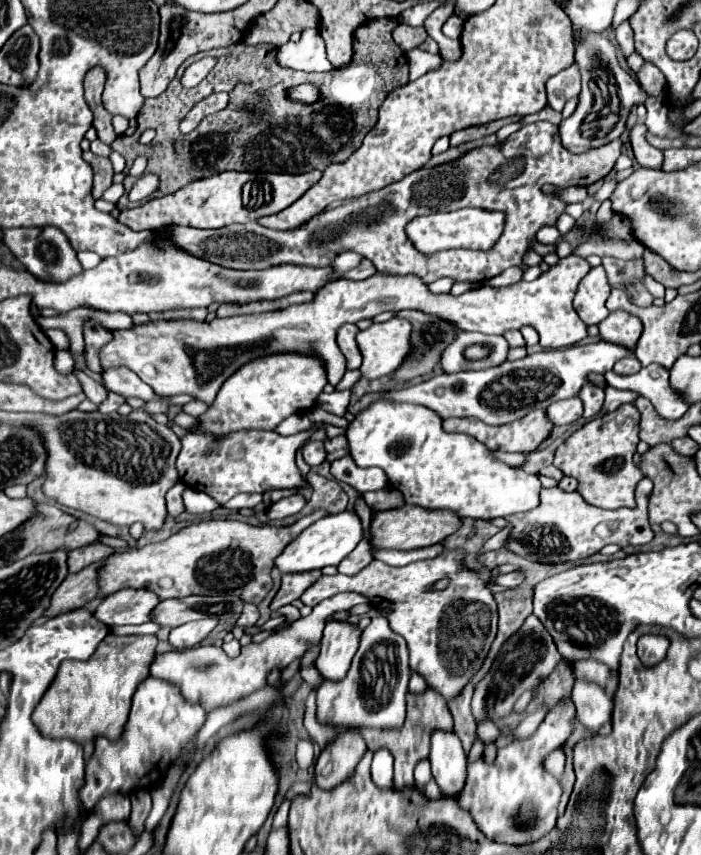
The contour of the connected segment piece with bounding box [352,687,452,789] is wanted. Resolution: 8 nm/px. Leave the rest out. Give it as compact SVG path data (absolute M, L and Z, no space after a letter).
M426 687L424 693L408 693L408 711L406 711L406 723L402 729L352 729L352 731L358 731L364 737L364 741L368 743L368 749L372 753L386 747L394 755L394 787L402 789L402 787L414 785L414 779L412 779L414 767L420 759L428 757L430 731L434 727L442 727L442 729L450 731L452 715L446 705L446 699L442 699L442 695L438 691L434 691L432 687Z

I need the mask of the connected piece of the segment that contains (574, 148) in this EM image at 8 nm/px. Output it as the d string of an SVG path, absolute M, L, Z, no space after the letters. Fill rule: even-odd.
M588 33L576 45L576 61L582 73L582 91L578 95L576 111L560 123L562 145L572 153L584 153L592 147L606 145L622 135L630 111L644 105L648 93L642 91L634 75L620 67L618 45L604 33Z

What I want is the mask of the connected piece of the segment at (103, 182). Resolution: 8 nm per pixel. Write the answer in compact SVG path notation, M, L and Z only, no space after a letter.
M84 153L84 159L90 163L90 167L94 169L94 187L92 187L92 195L94 199L100 199L102 193L112 185L112 163L110 159L104 157L96 157L92 153Z

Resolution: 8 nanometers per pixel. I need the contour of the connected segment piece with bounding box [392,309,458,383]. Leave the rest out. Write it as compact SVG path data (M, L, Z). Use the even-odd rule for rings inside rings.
M404 309L404 311L398 311L396 317L402 317L402 319L410 321L412 335L410 335L410 353L406 355L402 365L392 373L392 377L396 381L404 383L404 381L410 381L410 379L420 377L420 375L432 375L434 367L440 363L440 357L442 357L444 349L456 339L458 329L450 321L446 321L446 319L438 317L438 315L424 313L424 311L408 311L408 309Z

